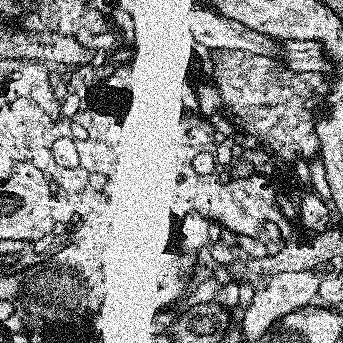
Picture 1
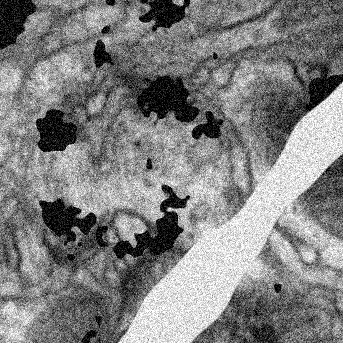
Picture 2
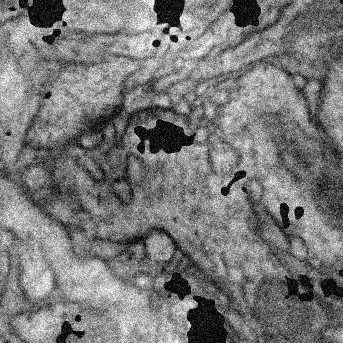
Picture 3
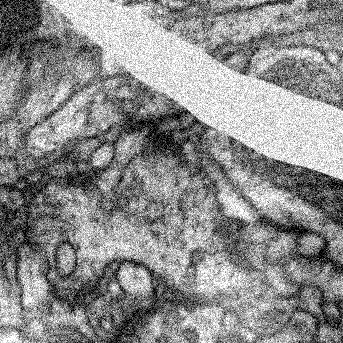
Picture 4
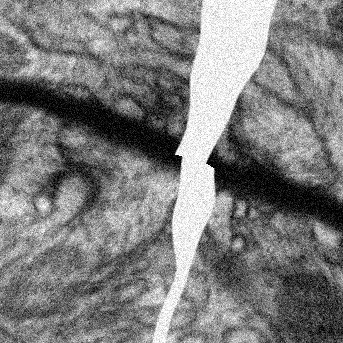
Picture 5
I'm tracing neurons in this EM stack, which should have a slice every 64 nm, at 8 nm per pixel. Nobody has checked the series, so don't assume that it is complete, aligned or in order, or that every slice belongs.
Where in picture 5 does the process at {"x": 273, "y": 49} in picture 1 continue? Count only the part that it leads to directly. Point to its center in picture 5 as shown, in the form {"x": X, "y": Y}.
{"x": 167, "y": 35}

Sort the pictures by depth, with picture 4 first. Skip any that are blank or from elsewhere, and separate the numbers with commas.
4, 2, 5, 3, 1

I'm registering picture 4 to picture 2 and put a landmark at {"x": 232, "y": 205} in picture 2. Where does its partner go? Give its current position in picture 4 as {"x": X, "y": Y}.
{"x": 230, "y": 238}

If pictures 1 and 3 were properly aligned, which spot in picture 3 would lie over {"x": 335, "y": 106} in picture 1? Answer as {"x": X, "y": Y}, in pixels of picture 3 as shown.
{"x": 14, "y": 102}

